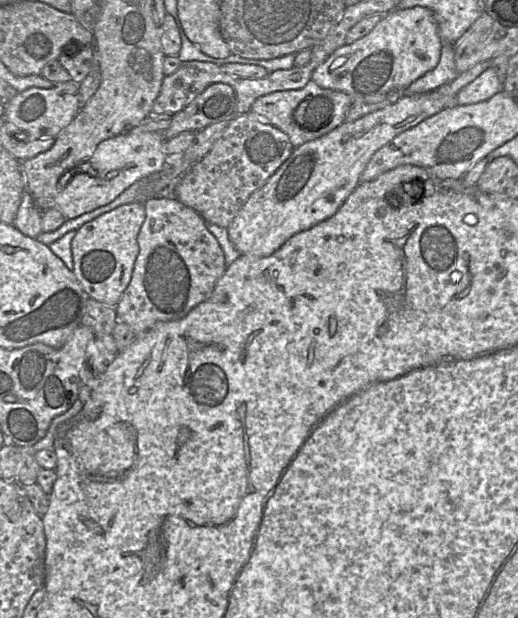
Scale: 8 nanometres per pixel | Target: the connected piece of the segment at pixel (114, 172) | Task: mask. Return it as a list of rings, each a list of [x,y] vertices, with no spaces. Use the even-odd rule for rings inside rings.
[[[126,132],[102,141],[91,157],[73,168],[63,181],[59,181],[58,193],[54,198],[54,206],[67,219],[72,219],[109,204],[135,182],[150,179],[166,168],[164,142],[165,139],[162,133],[157,132]]]

